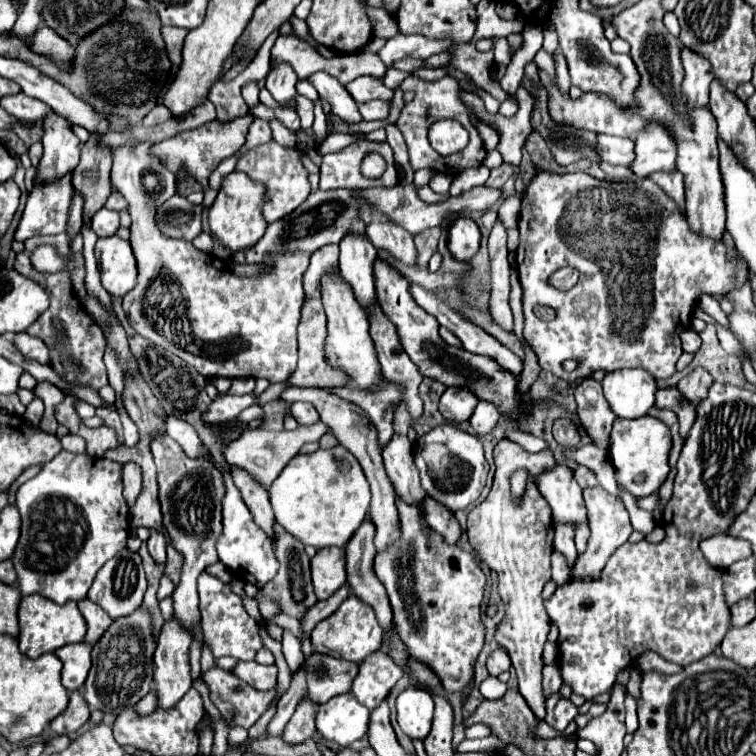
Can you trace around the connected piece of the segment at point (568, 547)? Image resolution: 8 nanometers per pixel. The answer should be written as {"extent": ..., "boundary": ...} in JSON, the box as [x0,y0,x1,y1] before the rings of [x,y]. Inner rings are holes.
{"extent":[555,524,577,566],"boundary":[[[555,524],[555,550],[563,552],[563,556],[567,556],[567,560],[569,560],[569,566],[573,566],[573,562],[577,558],[577,550],[575,550],[575,542],[573,542],[573,526]]]}

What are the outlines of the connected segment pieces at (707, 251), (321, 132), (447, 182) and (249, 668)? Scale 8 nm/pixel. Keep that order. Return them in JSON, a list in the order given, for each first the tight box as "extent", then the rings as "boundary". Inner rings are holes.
[{"extent":[517,168,749,382],"boundary":[[[537,168],[537,174],[529,180],[527,190],[523,194],[523,206],[519,212],[519,232],[521,232],[521,242],[517,248],[517,270],[519,270],[519,282],[521,282],[521,290],[523,290],[523,314],[525,314],[525,328],[523,328],[523,338],[527,340],[527,344],[531,346],[531,350],[537,354],[539,358],[539,366],[545,372],[553,372],[559,378],[567,380],[567,382],[575,382],[575,380],[583,380],[589,378],[595,370],[619,370],[619,368],[643,368],[647,370],[653,378],[669,378],[673,376],[675,370],[675,362],[679,360],[679,356],[683,354],[681,350],[681,338],[679,334],[687,328],[691,328],[691,314],[693,314],[693,304],[697,302],[697,298],[701,294],[729,294],[731,290],[739,290],[747,278],[749,278],[749,268],[747,262],[743,260],[743,256],[739,256],[739,252],[735,252],[733,256],[729,256],[729,248],[725,246],[725,240],[709,240],[703,234],[691,232],[687,218],[683,214],[683,210],[675,204],[675,200],[671,196],[667,196],[655,182],[651,182],[649,178],[635,178],[635,180],[625,180],[625,182],[607,182],[607,180],[597,180],[589,174],[583,172],[567,172],[567,174],[557,174],[551,170],[543,170]],[[559,268],[577,268],[579,274],[579,282],[573,290],[569,292],[559,292],[553,286],[547,284],[549,272],[555,272]],[[541,304],[541,306],[551,306],[555,310],[555,320],[551,322],[541,322],[539,318],[535,318],[533,314],[533,306]],[[573,358],[579,362],[579,368],[571,374],[567,374],[563,370],[563,360]]]},{"extent":[312,99,328,147],"boundary":[[[317,99],[314,102],[314,106],[315,106],[314,107],[315,120],[312,128],[317,137],[317,147],[319,147],[327,138],[328,131],[327,131],[327,125],[326,125],[326,115],[323,111],[321,101]]]},{"extent":[429,172,451,194],"boundary":[[[433,172],[433,176],[431,176],[431,180],[429,180],[429,188],[433,190],[433,192],[439,192],[439,194],[447,194],[449,192],[449,186],[451,186],[451,176],[447,176],[447,174],[437,174],[437,172]]]},{"extent":[233,661,277,690],"boundary":[[[256,661],[239,662],[233,673],[257,690],[273,690],[277,686],[277,666],[257,664]]]}]

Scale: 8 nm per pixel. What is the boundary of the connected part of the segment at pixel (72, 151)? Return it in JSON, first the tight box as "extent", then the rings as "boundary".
{"extent":[37,110,81,182],"boundary":[[[51,110],[43,118],[43,128],[45,128],[43,136],[45,152],[39,162],[37,182],[57,180],[59,176],[71,172],[79,164],[79,150],[81,150],[81,142],[73,134],[71,122],[65,116]]]}

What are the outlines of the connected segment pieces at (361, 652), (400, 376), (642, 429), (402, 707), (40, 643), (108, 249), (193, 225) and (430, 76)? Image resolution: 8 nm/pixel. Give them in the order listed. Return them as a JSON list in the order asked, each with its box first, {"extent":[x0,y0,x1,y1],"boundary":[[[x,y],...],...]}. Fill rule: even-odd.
[{"extent":[311,594,383,662],"boundary":[[[355,594],[343,600],[343,604],[329,618],[319,622],[311,632],[311,642],[315,652],[351,660],[351,662],[363,662],[371,652],[379,648],[381,640],[383,640],[383,628],[379,626],[373,608],[363,600],[359,600]]]},{"extent":[367,304,423,418],"boundary":[[[373,304],[367,310],[367,314],[369,314],[369,322],[371,322],[369,334],[375,342],[375,352],[377,352],[379,364],[381,364],[381,374],[387,380],[393,380],[393,382],[399,382],[405,386],[403,402],[407,404],[407,410],[411,412],[411,416],[419,418],[423,412],[423,402],[417,396],[417,386],[423,380],[423,376],[419,374],[417,366],[411,362],[411,358],[403,350],[397,328],[383,314],[381,306]]]},{"extent":[609,416,671,498],"boundary":[[[643,416],[637,420],[617,418],[609,436],[609,456],[615,466],[615,480],[625,486],[637,498],[649,496],[661,488],[669,474],[669,452],[671,452],[671,432],[663,420],[653,416]]]},{"extent":[397,688,433,738],"boundary":[[[407,688],[397,698],[397,722],[401,730],[415,738],[425,738],[433,720],[433,698],[421,688]]]},{"extent":[19,594,87,658],"boundary":[[[41,594],[23,596],[21,606],[19,606],[19,626],[21,626],[19,648],[29,658],[37,658],[41,654],[55,652],[57,648],[61,648],[65,644],[83,642],[83,638],[87,634],[87,622],[79,612],[77,602],[69,600],[67,604],[59,606]]]},{"extent":[95,238,137,296],"boundary":[[[99,238],[95,246],[95,256],[99,260],[101,284],[111,296],[125,296],[137,284],[137,260],[133,256],[129,240],[119,238]]]},{"extent":[157,196,201,240],"boundary":[[[171,196],[157,210],[157,226],[167,238],[193,240],[201,234],[201,206],[193,206],[183,196]]]},{"extent":[412,67,449,81],"boundary":[[[438,67],[434,69],[420,68],[412,74],[426,81],[436,81],[445,76],[449,76],[445,67]]]}]

